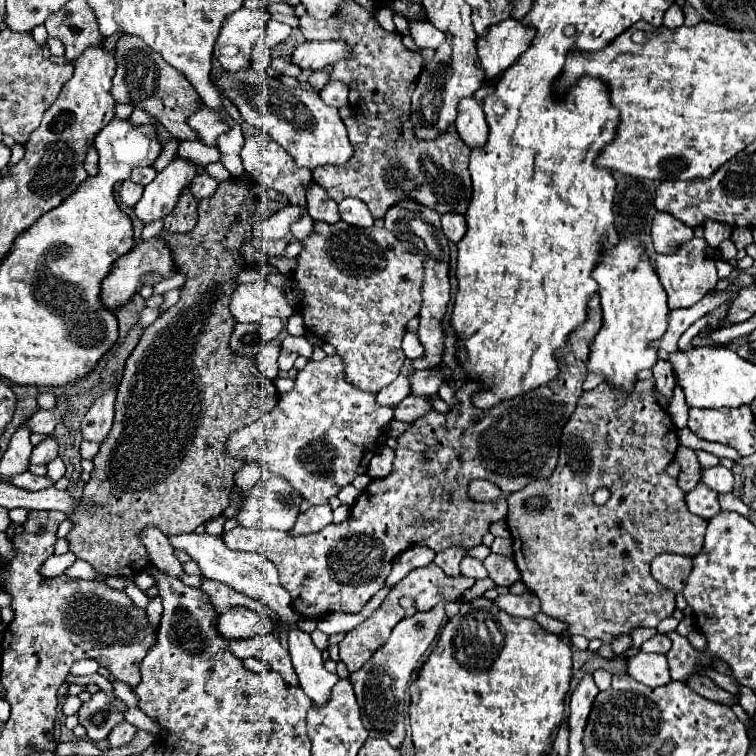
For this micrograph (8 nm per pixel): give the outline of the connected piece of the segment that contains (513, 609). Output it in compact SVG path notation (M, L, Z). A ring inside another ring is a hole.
M526 591L522 595L500 595L496 599L498 607L504 609L508 615L512 617L528 617L534 619L540 613L540 601L532 591Z

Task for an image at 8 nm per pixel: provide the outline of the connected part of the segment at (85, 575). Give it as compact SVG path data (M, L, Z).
M76 559L74 565L70 565L70 567L64 571L64 575L72 577L72 579L96 579L94 567L90 567L88 563L84 563L84 561L80 561L80 559Z

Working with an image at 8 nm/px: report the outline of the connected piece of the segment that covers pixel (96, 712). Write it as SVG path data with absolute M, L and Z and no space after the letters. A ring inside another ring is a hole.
M100 691L92 695L90 701L82 703L78 711L78 721L92 741L102 741L124 719L124 709L124 701Z

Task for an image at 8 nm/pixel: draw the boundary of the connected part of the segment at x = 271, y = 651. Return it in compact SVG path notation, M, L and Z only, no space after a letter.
M258 635L250 641L230 641L230 651L240 659L262 659L272 671L282 675L286 685L298 685L298 677L294 677L294 667L290 665L288 649L284 649L274 635Z

